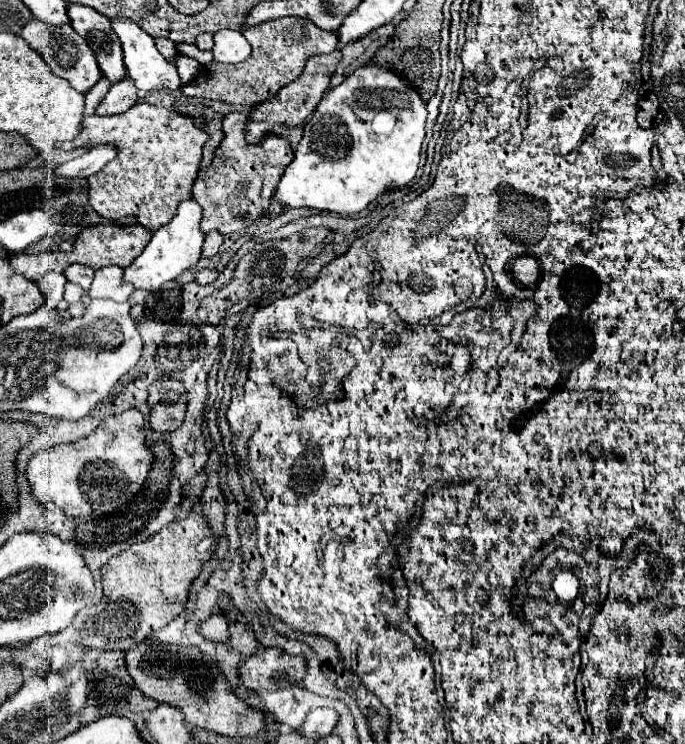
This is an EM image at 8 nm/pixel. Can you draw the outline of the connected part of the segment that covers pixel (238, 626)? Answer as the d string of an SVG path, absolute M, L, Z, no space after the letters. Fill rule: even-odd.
M235 621L229 625L229 643L243 657L249 657L259 649L259 641L255 637L255 631L251 629L249 623L241 623L241 621Z

